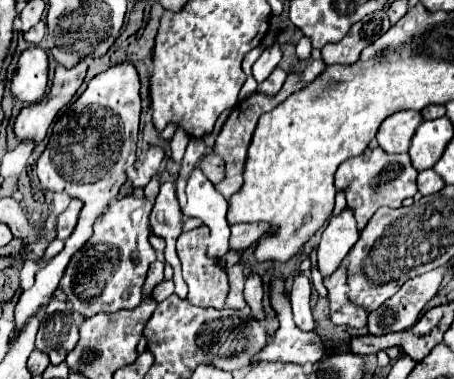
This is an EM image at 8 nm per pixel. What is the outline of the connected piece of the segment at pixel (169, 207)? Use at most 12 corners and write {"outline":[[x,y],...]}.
{"outline":[[172,183],[156,195],[150,227],[166,241],[164,257],[174,269],[174,293],[188,287],[180,273],[176,239],[182,233],[180,207]]}

